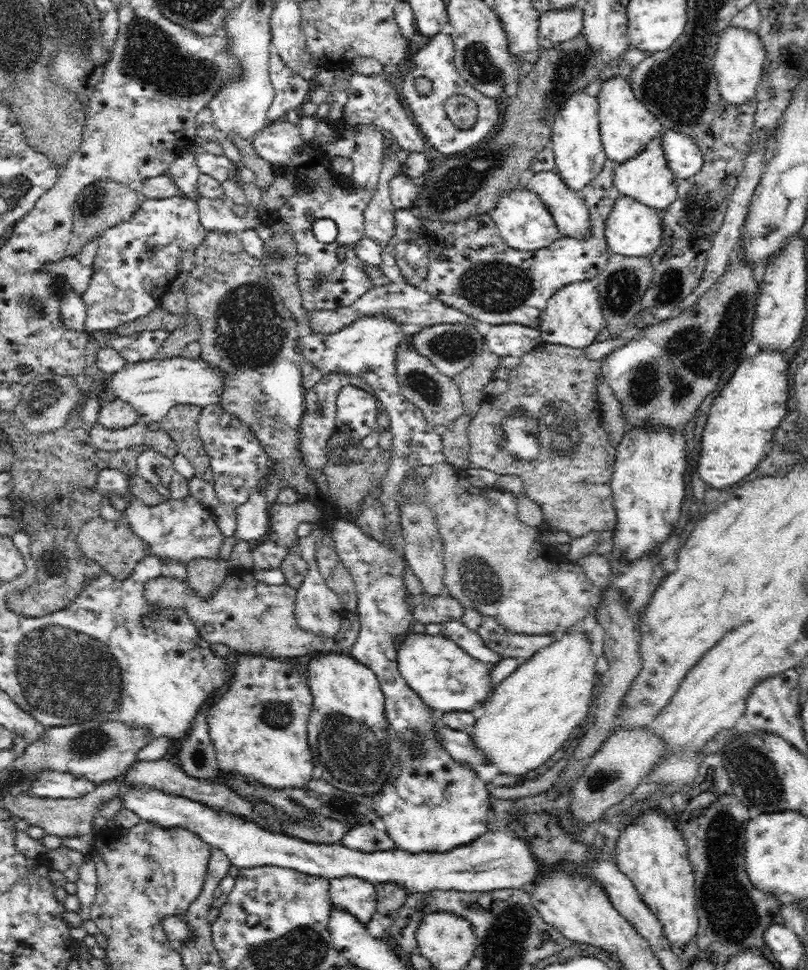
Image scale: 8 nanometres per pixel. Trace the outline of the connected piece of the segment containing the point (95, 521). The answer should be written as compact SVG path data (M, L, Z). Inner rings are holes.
M122 513L119 521L104 520L100 516L93 518L80 528L76 541L78 541L78 547L82 549L84 554L88 555L89 559L100 563L106 572L120 580L130 578L136 564L144 556L152 555L150 545L132 531L125 519L125 513Z

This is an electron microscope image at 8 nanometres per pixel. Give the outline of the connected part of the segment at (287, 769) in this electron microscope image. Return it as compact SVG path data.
M242 654L237 658L233 681L208 712L209 738L216 749L219 773L236 772L278 791L287 786L302 788L316 775L306 740L306 722L310 720L314 699L307 685L306 670L304 672L302 668L304 666L298 665L296 660L276 660L260 654Z

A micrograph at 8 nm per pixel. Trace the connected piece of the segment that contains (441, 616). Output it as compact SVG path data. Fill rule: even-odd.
M417 595L413 606L414 620L426 624L458 620L463 615L464 607L454 597L436 595L428 597Z

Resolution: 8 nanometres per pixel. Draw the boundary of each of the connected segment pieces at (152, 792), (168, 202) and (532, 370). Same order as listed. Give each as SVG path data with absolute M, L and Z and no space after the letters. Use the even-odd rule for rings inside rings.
M126 785L123 786L119 799L128 810L132 810L136 816L144 821L150 821L164 828L182 827L192 831L196 836L200 836L211 849L220 849L224 851L230 862L240 869L252 868L255 866L274 865L275 867L291 868L307 875L321 876L322 878L341 879L346 876L354 876L371 882L373 885L378 883L395 882L398 886L406 889L408 895L416 890L417 893L435 893L437 891L456 891L460 892L488 892L488 890L502 890L502 888L526 888L530 889L539 875L539 864L535 859L530 845L522 839L518 839L513 831L490 831L482 834L478 840L454 848L448 852L420 852L420 854L410 854L404 850L385 850L364 852L347 848L341 843L336 844L317 844L316 842L306 842L296 837L290 837L284 832L275 834L268 829L258 826L250 818L240 815L221 812L204 803L200 803L189 798L167 793L150 786Z
M184 194L170 198L144 198L130 221L106 230L99 238L99 248L93 261L90 285L82 298L86 304L85 331L92 335L98 331L112 331L121 324L132 322L150 314L159 307L172 280L178 275L178 264L184 252L196 250L206 238L206 230L199 220L197 201Z
M542 342L538 347L524 354L521 358L521 364L516 369L510 369L510 377L507 378L508 388L499 394L493 395L492 402L476 416L471 419L467 426L467 437L470 445L469 462L472 466L487 468L496 472L496 474L517 474L520 476L525 494L536 502L543 511L545 522L548 522L556 530L566 531L569 538L580 538L586 532L595 530L613 531L616 526L616 510L613 508L613 494L611 489L611 480L613 477L615 456L617 455L616 447L610 443L606 429L601 425L599 413L599 403L596 394L596 378L601 369L601 360L590 360L586 356L586 349L567 347L563 344L550 344Z

